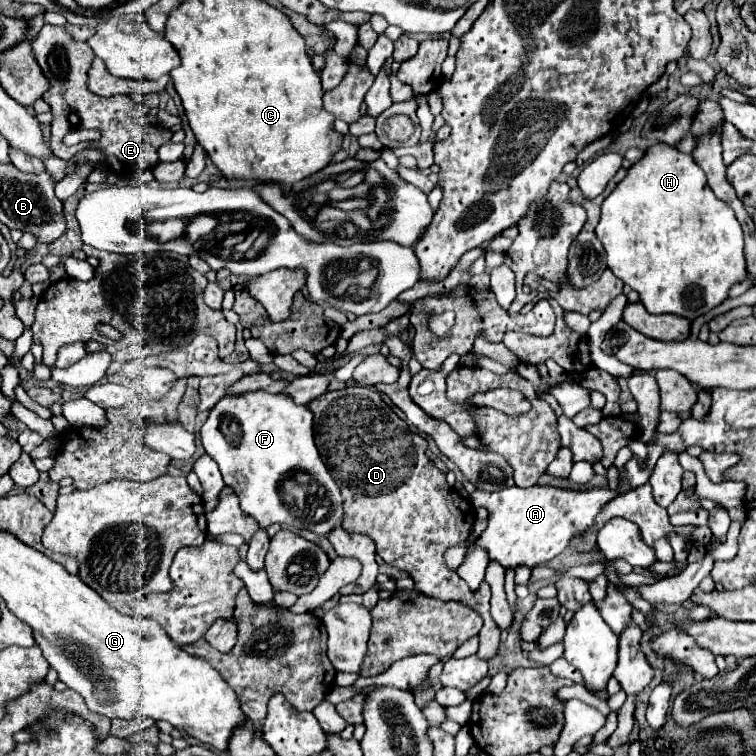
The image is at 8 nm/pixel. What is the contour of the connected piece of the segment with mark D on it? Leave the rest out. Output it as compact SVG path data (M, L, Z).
M346 387L346 389L340 389L340 391L326 391L324 395L312 399L312 401L308 403L308 409L314 413L314 439L316 439L316 447L318 447L320 455L322 455L322 459L324 459L328 471L332 471L332 477L336 479L336 483L338 483L338 487L340 487L340 491L342 491L342 497L345 500L344 519L342 522L345 531L348 533L362 533L362 535L368 535L368 537L374 541L374 545L376 545L376 553L378 553L388 565L394 565L394 567L398 567L398 569L402 569L402 571L408 571L408 573L412 575L412 579L414 579L414 589L416 589L418 593L424 593L424 595L428 595L428 597L436 597L436 599L442 599L442 601L458 601L458 603L462 603L462 605L466 605L466 607L478 611L478 613L482 615L482 619L484 619L484 627L482 627L482 631L480 631L480 635L478 635L478 637L480 637L480 649L478 649L476 655L482 657L482 659L490 659L490 657L498 651L498 645L500 645L500 629L498 629L498 625L494 623L494 619L490 617L490 587L488 587L488 583L482 583L482 587L480 587L476 593L472 593L472 591L468 589L466 581L462 581L456 573L452 573L452 571L446 569L444 559L442 559L442 555L444 555L444 551L446 551L448 547L452 547L452 545L456 545L456 543L460 543L462 539L468 537L470 527L472 527L472 523L474 523L474 507L472 507L472 503L470 503L468 499L464 499L462 495L458 497L458 495L454 493L454 489L452 489L452 487L448 485L448 481L446 481L446 475L430 461L430 457L426 457L426 449L428 449L426 439L420 437L420 435L416 435L416 433L412 433L410 427L408 427L408 423L406 423L404 417L400 415L400 411L398 411L396 407L388 405L388 403L384 401L384 397L382 397L376 389L372 389L372 387Z

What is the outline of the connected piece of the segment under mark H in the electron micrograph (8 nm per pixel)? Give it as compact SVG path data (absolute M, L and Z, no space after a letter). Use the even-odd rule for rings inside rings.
M666 143L650 147L644 159L634 163L628 175L606 197L596 237L606 249L608 269L630 285L630 289L638 291L642 305L652 315L672 313L694 321L728 299L730 287L742 283L746 277L744 237L734 211L712 193L704 171L694 159Z

